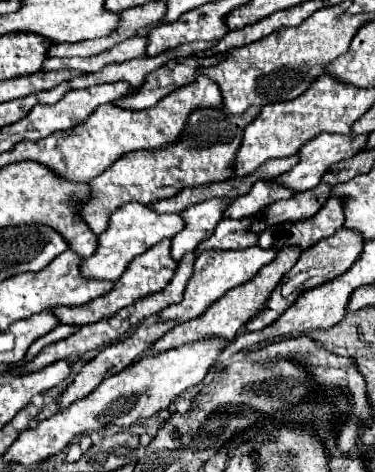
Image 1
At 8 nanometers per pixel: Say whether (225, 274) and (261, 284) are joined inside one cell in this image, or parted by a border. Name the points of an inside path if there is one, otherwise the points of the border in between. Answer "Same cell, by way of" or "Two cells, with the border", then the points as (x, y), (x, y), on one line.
Two cells, with the border (194, 319), (200, 317), (208, 307), (213, 306), (228, 291), (234, 290), (238, 285), (253, 279), (262, 267), (265, 267), (276, 258), (279, 250)

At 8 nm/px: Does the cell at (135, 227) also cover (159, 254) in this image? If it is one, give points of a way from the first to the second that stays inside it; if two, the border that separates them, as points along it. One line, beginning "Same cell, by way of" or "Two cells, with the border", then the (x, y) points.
Two cells, with the border (115, 282), (124, 274), (124, 271), (138, 255), (149, 251), (150, 247), (154, 247), (154, 245), (161, 243), (164, 239), (171, 238)

